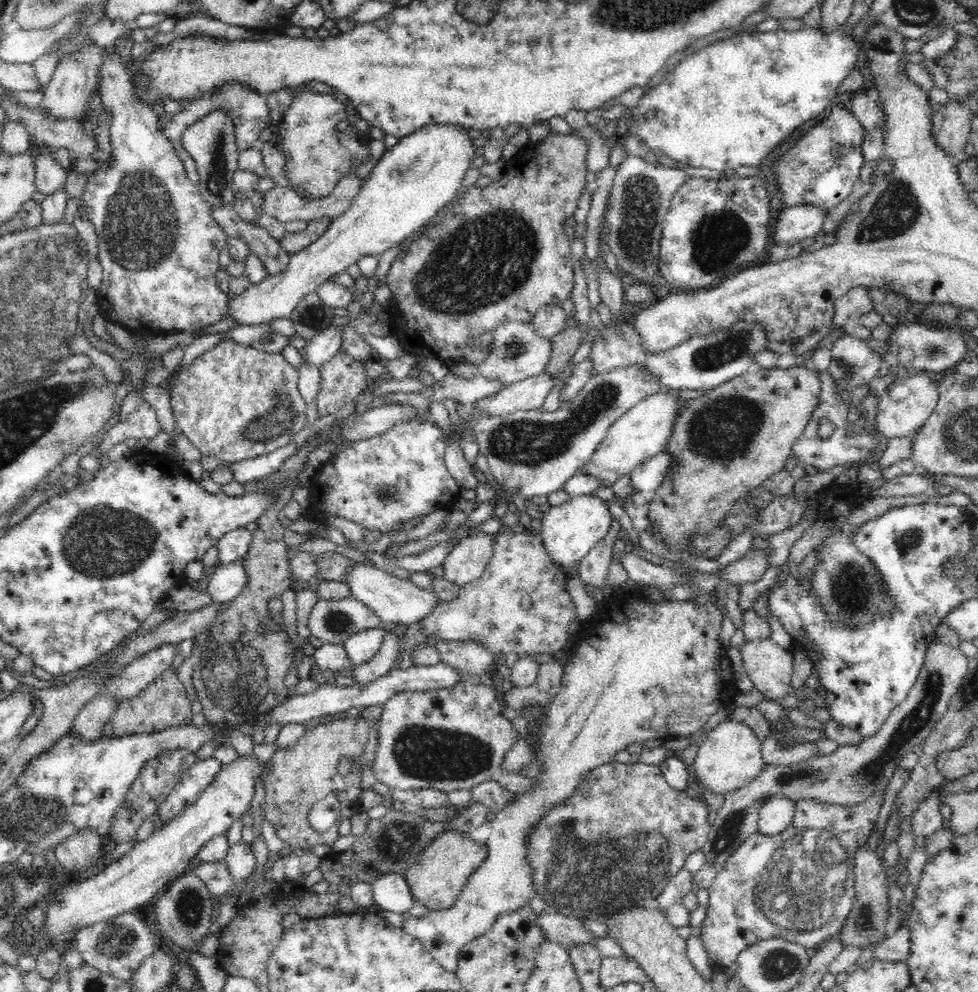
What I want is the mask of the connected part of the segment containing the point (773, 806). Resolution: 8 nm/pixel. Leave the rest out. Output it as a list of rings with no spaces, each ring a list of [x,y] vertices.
[[[784,795],[766,799],[759,810],[758,833],[777,835],[786,830],[795,815],[796,803]]]

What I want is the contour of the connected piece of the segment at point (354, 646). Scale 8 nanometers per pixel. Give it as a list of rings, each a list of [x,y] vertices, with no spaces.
[[[385,627],[370,628],[344,640],[350,664],[357,666],[368,662],[380,650],[384,635]]]

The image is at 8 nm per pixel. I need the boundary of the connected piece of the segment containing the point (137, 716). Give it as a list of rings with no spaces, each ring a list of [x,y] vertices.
[[[171,666],[140,694],[120,702],[116,712],[112,714],[112,717],[104,726],[102,735],[121,737],[144,733],[152,734],[152,732],[160,732],[166,728],[186,725],[193,716],[190,703],[184,685],[182,685],[182,682],[178,679],[178,674]]]

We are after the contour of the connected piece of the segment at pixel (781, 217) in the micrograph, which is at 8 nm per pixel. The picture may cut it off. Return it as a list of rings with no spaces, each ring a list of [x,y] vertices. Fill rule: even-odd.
[[[814,205],[779,207],[773,218],[772,244],[791,245],[822,236],[827,214],[828,211],[820,211]]]

